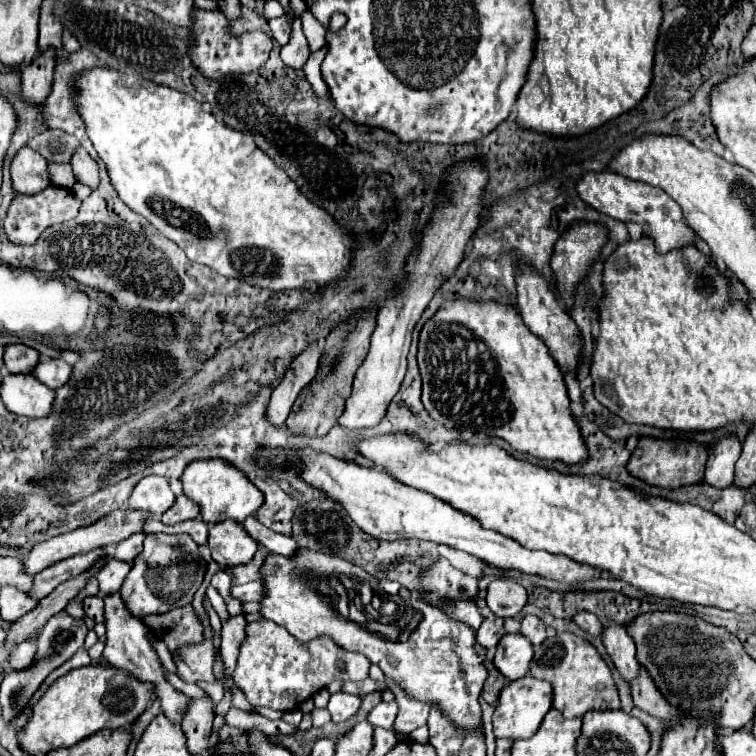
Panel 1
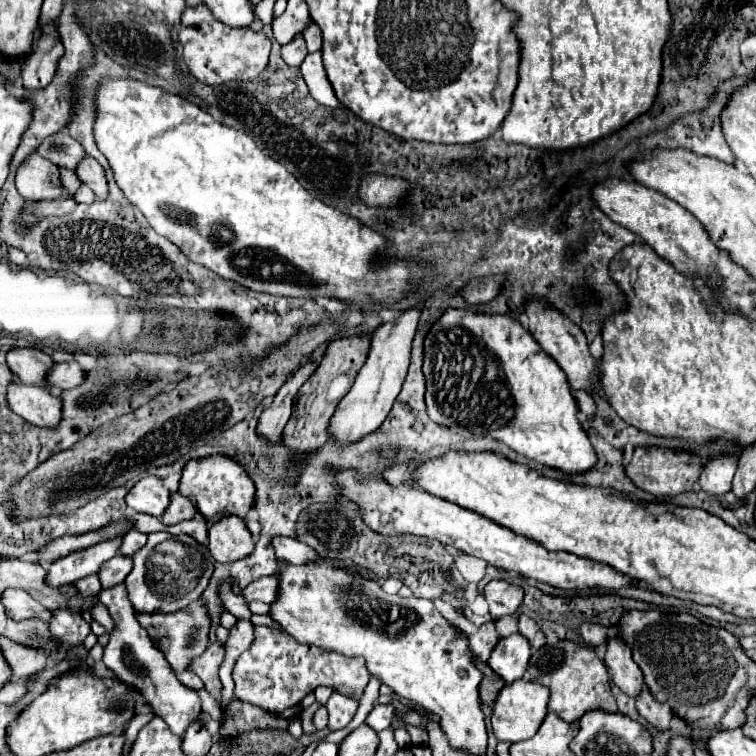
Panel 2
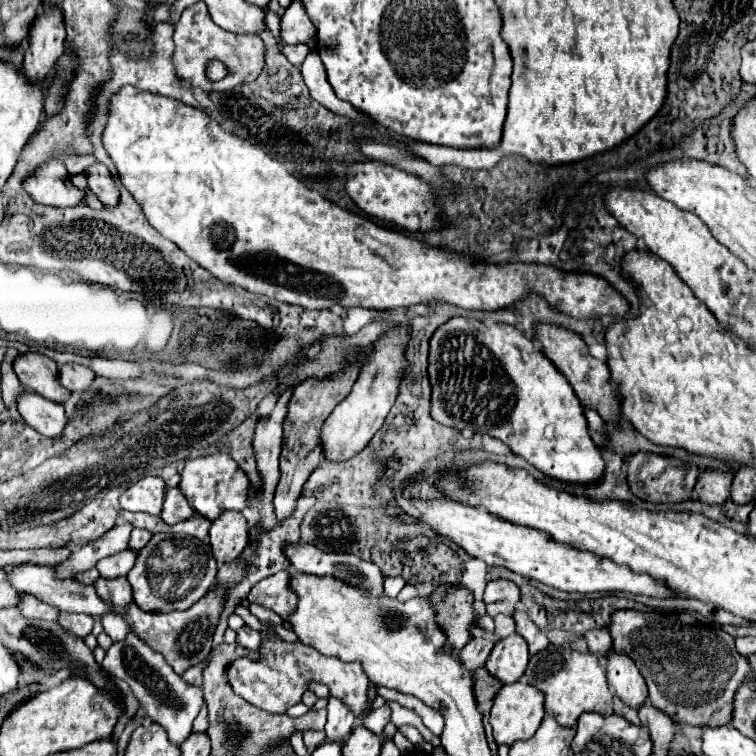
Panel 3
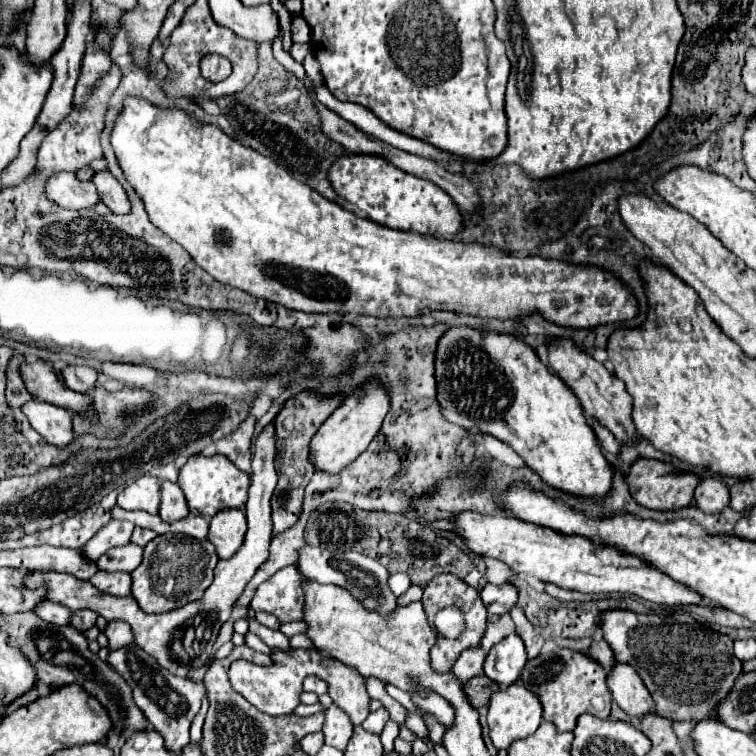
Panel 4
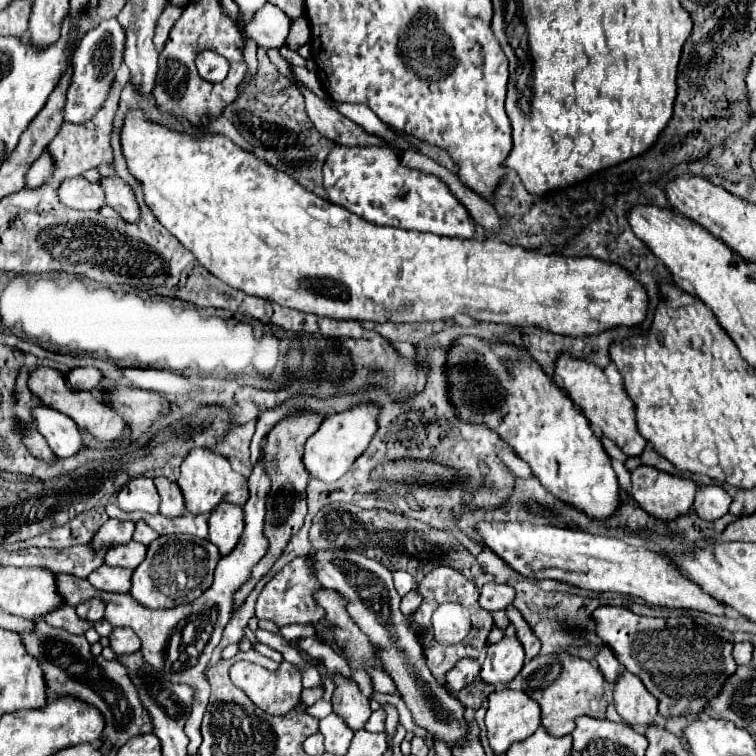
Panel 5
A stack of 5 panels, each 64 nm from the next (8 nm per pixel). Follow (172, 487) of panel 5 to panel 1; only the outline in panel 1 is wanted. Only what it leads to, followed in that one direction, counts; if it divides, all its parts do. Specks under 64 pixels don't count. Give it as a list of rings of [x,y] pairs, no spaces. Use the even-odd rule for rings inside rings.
[[[178,496],[174,506],[162,516],[162,522],[164,524],[176,524],[176,522],[182,522],[182,520],[196,518],[198,512],[200,512],[200,506],[196,502],[192,502],[186,496]]]

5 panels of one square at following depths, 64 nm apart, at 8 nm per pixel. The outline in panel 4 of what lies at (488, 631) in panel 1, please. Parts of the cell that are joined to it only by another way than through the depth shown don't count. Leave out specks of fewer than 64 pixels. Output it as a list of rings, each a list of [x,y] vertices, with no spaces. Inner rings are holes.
[[[478,648],[478,650],[466,650],[464,654],[460,654],[460,658],[456,660],[456,664],[452,666],[452,674],[458,678],[458,682],[466,684],[474,676],[482,674],[484,658],[486,658],[486,652],[482,648]]]

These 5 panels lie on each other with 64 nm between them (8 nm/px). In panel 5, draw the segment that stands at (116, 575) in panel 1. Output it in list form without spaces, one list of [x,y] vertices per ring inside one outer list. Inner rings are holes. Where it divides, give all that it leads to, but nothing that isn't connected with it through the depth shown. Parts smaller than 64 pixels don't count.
[[[130,540],[128,544],[122,546],[114,546],[106,552],[106,564],[110,566],[124,566],[124,568],[136,568],[144,558],[146,558],[146,550],[148,546]]]

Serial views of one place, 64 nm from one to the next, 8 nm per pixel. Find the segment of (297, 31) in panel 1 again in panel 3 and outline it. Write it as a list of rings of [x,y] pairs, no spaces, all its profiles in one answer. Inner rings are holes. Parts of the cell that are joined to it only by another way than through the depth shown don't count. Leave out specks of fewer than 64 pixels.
[[[294,44],[294,46],[282,46],[282,54],[288,58],[288,62],[292,62],[294,66],[300,66],[306,58],[306,54],[310,52],[310,48],[306,44]]]

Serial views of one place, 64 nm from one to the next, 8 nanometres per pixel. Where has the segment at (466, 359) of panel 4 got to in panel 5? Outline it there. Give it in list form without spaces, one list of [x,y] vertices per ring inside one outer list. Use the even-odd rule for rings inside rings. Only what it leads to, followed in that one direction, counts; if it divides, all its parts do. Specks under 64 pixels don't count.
[[[462,336],[462,338],[456,340],[456,344],[454,344],[454,346],[450,348],[450,352],[448,352],[448,378],[450,378],[450,398],[452,398],[454,406],[456,406],[456,414],[458,414],[460,420],[476,422],[476,424],[482,424],[482,422],[484,422],[484,424],[490,424],[490,426],[500,434],[500,438],[502,438],[524,462],[528,462],[528,466],[532,468],[532,474],[542,482],[542,486],[544,486],[554,498],[558,498],[558,500],[562,500],[564,504],[576,508],[576,510],[580,510],[580,512],[584,512],[590,520],[608,520],[610,516],[614,516],[614,512],[620,508],[620,484],[618,484],[618,478],[616,478],[616,474],[614,474],[614,470],[612,470],[612,460],[610,460],[610,456],[606,454],[602,442],[596,438],[596,434],[594,434],[594,430],[590,428],[590,424],[588,424],[588,420],[584,418],[584,414],[570,402],[570,398],[564,394],[564,390],[562,390],[560,386],[556,386],[556,384],[540,370],[540,366],[538,366],[536,362],[532,362],[532,358],[528,358],[528,352],[526,352],[526,350],[514,348],[514,346],[510,346],[510,344],[484,342],[484,340],[474,338],[474,336]],[[502,360],[510,362],[510,368],[502,368]]]

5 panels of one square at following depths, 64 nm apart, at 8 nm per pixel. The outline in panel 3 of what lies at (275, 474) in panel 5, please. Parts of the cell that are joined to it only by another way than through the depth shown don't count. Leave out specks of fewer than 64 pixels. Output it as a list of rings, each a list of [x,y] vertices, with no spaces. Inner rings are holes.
[[[346,368],[344,374],[332,376],[328,380],[306,380],[294,388],[294,394],[288,402],[288,412],[284,418],[284,436],[282,436],[282,454],[280,454],[280,482],[274,494],[274,508],[278,522],[284,522],[296,510],[296,502],[302,494],[302,488],[308,476],[318,468],[322,458],[320,446],[320,428],[332,410],[350,394],[352,384],[356,382],[358,368]]]

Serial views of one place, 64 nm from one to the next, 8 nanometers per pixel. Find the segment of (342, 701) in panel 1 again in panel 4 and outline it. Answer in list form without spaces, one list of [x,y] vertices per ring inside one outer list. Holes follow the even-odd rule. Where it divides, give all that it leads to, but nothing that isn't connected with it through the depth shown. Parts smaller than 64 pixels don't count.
[[[332,704],[326,710],[326,720],[324,720],[322,732],[324,732],[328,746],[334,746],[342,752],[348,746],[348,740],[352,736],[352,728],[354,728],[352,722],[348,722],[348,716],[338,706]]]

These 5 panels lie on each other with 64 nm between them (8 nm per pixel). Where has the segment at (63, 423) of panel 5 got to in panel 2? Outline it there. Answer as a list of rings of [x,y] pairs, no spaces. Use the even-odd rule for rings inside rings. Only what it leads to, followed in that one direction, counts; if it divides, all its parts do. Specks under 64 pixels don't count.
[[[14,380],[8,386],[8,404],[26,422],[38,428],[56,428],[62,420],[62,400],[44,386],[26,386]]]

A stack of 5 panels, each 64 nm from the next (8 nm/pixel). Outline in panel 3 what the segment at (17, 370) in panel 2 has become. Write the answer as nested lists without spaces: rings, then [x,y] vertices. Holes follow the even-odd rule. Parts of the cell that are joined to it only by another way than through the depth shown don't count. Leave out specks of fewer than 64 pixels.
[[[22,354],[14,362],[14,372],[18,374],[18,378],[26,386],[26,390],[42,394],[44,398],[48,398],[52,402],[64,404],[72,392],[68,392],[68,390],[64,390],[64,386],[60,386],[58,374],[54,374],[54,370],[58,370],[56,362],[42,354]]]

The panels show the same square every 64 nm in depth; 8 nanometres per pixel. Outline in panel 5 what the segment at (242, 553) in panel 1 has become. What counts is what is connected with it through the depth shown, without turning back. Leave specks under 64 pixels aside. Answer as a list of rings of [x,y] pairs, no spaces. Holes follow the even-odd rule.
[[[220,502],[220,506],[216,506],[208,516],[208,526],[210,526],[210,542],[216,544],[220,554],[224,556],[236,546],[244,530],[244,512],[236,504]]]

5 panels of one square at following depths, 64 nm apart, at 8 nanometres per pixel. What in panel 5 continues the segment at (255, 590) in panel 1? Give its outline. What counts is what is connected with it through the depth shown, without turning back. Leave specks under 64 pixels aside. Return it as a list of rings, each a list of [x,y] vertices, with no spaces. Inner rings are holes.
[[[310,556],[294,558],[288,566],[284,566],[262,590],[256,602],[258,620],[272,620],[278,628],[288,624],[314,624],[324,618],[324,608],[316,604],[314,594],[322,588],[320,580],[314,574],[314,564]]]

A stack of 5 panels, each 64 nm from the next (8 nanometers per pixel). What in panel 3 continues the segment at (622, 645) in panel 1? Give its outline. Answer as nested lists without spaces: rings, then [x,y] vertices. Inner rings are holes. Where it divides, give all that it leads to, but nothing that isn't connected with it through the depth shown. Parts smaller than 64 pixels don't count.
[[[608,654],[606,660],[606,672],[608,672],[608,686],[614,690],[614,694],[630,708],[638,710],[648,702],[648,690],[644,684],[644,678],[636,670],[634,662],[628,656],[622,654]]]

